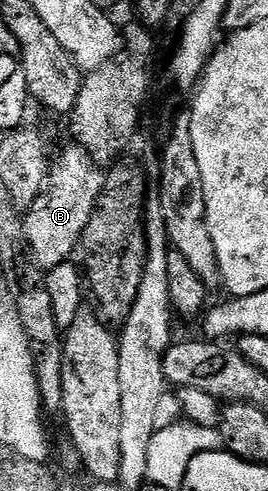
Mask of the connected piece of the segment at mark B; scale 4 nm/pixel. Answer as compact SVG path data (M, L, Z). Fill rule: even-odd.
M77 146L69 147L56 156L50 174L46 177L46 185L40 190L36 202L32 202L32 206L24 212L26 246L30 250L30 259L43 273L51 272L56 266L67 263L73 257L70 255L79 251L84 226L88 226L88 218L94 212L98 196L102 192L103 169L91 160L84 149Z

